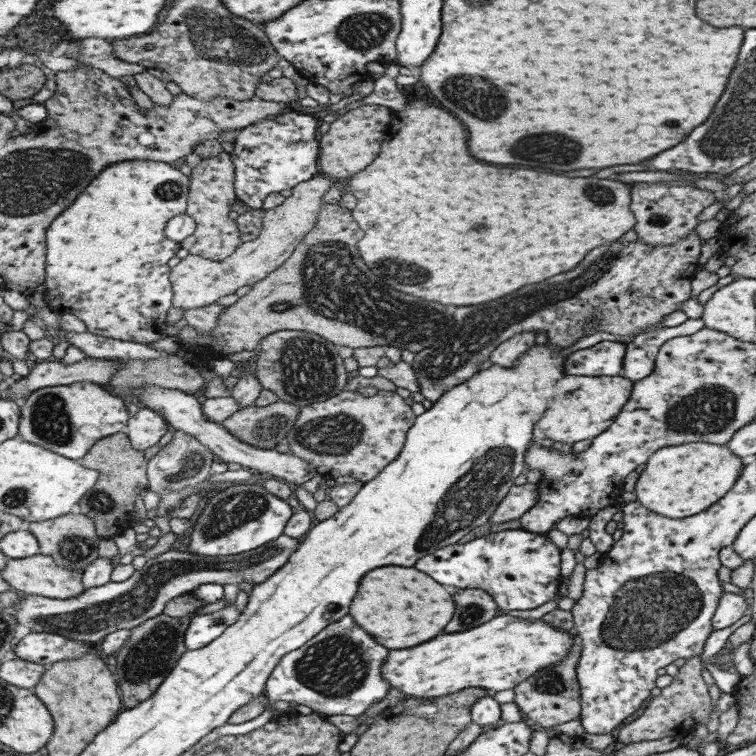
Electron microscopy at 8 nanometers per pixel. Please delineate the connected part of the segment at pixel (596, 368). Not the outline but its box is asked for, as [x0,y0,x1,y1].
[563,340,625,376]

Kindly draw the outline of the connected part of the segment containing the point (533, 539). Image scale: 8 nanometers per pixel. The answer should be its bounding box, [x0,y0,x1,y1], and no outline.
[413,529,562,611]

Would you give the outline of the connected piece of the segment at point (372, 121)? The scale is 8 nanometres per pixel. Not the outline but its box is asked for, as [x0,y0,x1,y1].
[318,104,393,180]

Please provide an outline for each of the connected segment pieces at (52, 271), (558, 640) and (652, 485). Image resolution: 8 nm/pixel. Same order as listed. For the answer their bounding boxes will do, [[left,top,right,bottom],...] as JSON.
[[42,160,189,344],[380,615,574,699],[635,442,744,518]]

